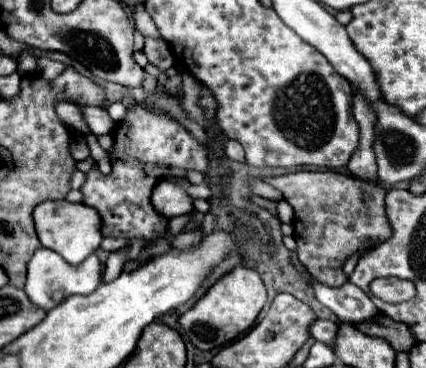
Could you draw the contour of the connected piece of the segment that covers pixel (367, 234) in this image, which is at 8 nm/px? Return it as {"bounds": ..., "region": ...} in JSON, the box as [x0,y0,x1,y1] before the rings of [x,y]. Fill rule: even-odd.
{"bounds":[261,171,391,287],"region":[[[297,171],[261,179],[281,191],[283,199],[293,207],[297,257],[305,273],[327,287],[345,283],[343,263],[351,253],[369,241],[381,243],[391,235],[385,215],[385,189],[379,185],[359,183],[337,171]]]}

